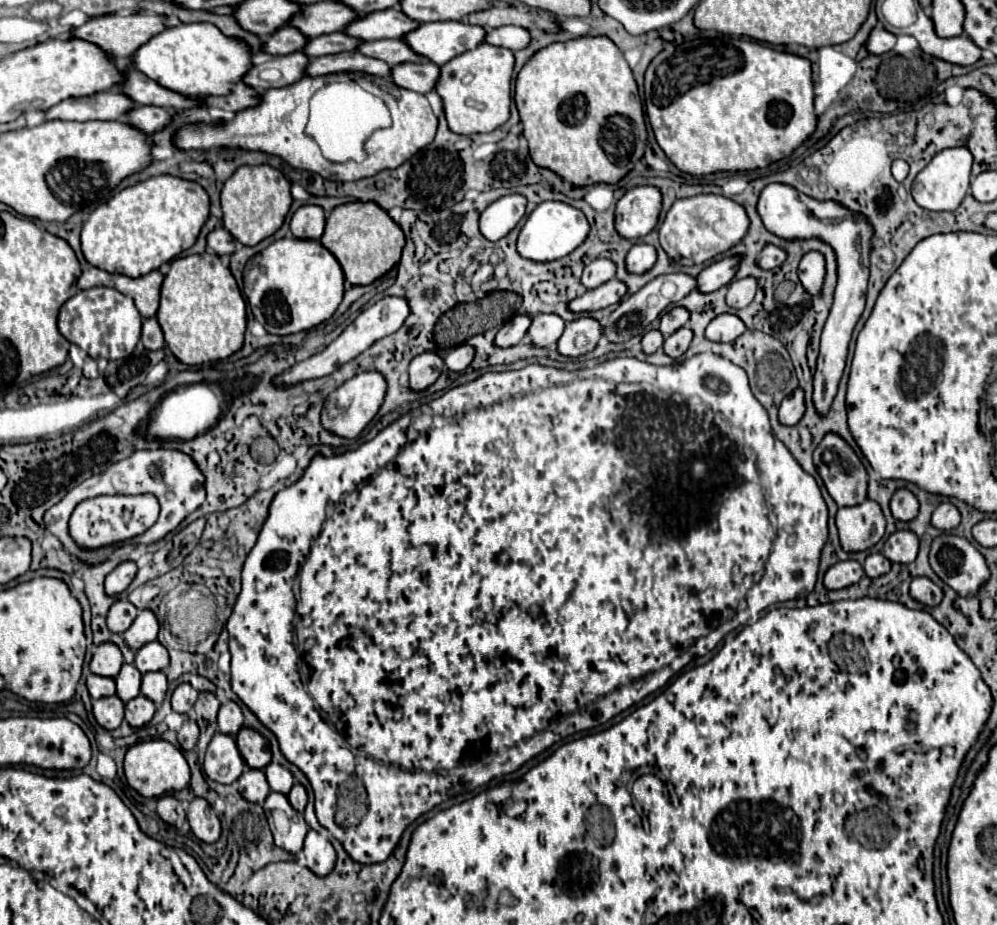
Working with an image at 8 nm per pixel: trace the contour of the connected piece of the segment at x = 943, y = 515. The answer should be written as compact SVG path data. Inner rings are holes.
M942 502L932 514L932 524L934 524L934 528L944 530L944 532L954 530L960 524L960 512L956 510L954 504Z

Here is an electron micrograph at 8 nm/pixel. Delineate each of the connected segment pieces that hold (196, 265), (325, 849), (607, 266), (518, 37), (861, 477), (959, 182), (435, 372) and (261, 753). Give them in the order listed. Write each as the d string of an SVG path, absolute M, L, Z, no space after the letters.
M194 254L194 256L182 256L170 262L170 272L164 278L162 292L160 292L160 308L156 314L156 320L164 332L166 348L188 366L204 364L212 360L224 360L238 352L244 344L244 332L246 332L246 302L238 290L238 284L230 272L228 266L222 264L222 260L216 254Z
M310 830L306 840L304 840L304 850L302 850L304 864L316 874L316 876L328 876L334 868L336 862L336 852L332 844L322 838L318 832Z
M598 258L598 260L592 260L592 262L584 268L580 282L582 282L582 286L586 286L588 290L592 290L592 288L598 288L598 286L602 286L604 282L612 280L614 274L616 274L616 264L614 264L612 260Z
M502 26L496 30L488 30L486 42L492 46L502 46L508 50L522 50L530 44L532 36L526 28L520 26Z
M830 432L824 436L824 440L814 450L814 466L816 466L824 486L828 488L830 496L834 498L834 502L840 508L862 504L862 500L866 500L866 480L868 480L866 470L864 470L860 458L854 454L854 450L838 434Z
M960 146L960 148L942 150L914 178L912 188L910 188L914 202L918 206L922 206L926 210L934 210L934 212L944 212L944 210L950 212L950 210L958 208L962 198L970 192L970 168L972 168L972 154L968 152L968 148Z
M424 352L424 354L416 356L410 362L410 368L408 368L410 390L414 390L414 392L426 390L430 384L436 382L436 378L440 376L442 368L444 368L444 362L434 352Z
M242 728L236 734L236 744L238 744L242 760L246 760L250 768L262 770L266 768L266 764L270 764L270 752L266 750L266 740L256 730Z

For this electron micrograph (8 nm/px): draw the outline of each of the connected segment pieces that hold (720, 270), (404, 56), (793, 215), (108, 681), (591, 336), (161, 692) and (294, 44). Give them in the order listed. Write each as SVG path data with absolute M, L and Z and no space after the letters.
M736 256L734 258L722 258L722 260L710 264L708 268L704 268L696 278L698 290L702 294L710 294L710 292L730 284L734 278L734 270L738 268L738 260L740 258L736 258Z
M372 40L372 42L362 44L358 50L366 56L380 58L380 60L388 62L390 66L398 66L398 64L414 62L414 60L424 60L404 40Z
M768 184L762 190L760 202L758 202L758 214L764 226L774 236L784 238L784 240L818 238L830 244L836 254L838 284L834 292L834 304L832 304L832 310L830 310L830 316L826 320L822 340L820 340L820 356L818 356L818 366L814 372L814 394L812 394L816 412L824 416L830 410L830 404L836 396L838 382L846 366L846 354L848 354L852 330L864 310L866 286L868 286L868 276L870 276L870 256L874 248L872 244L874 226L866 220L866 216L850 212L846 206L834 200L814 200L786 184Z
M90 674L88 680L86 680L86 686L88 686L88 692L92 698L104 698L104 696L114 696L116 692L116 684L112 678L104 678L104 676L96 676L96 674Z
M578 318L578 320L572 320L564 328L556 350L562 356L578 358L578 356L588 354L590 350L594 350L594 346L598 344L600 338L602 338L602 326L596 320Z
M148 672L142 676L140 694L146 696L148 700L152 700L156 706L162 704L166 690L168 690L168 680L166 680L164 672Z
M284 26L278 32L274 32L272 36L268 36L264 50L272 56L276 54L292 54L302 50L302 44L306 44L308 36L302 36L302 32L298 32L298 28L290 28Z

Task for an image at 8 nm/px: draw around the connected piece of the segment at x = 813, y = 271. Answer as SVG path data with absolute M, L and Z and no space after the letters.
M820 252L804 254L798 266L798 278L806 292L818 294L824 284L824 256Z

